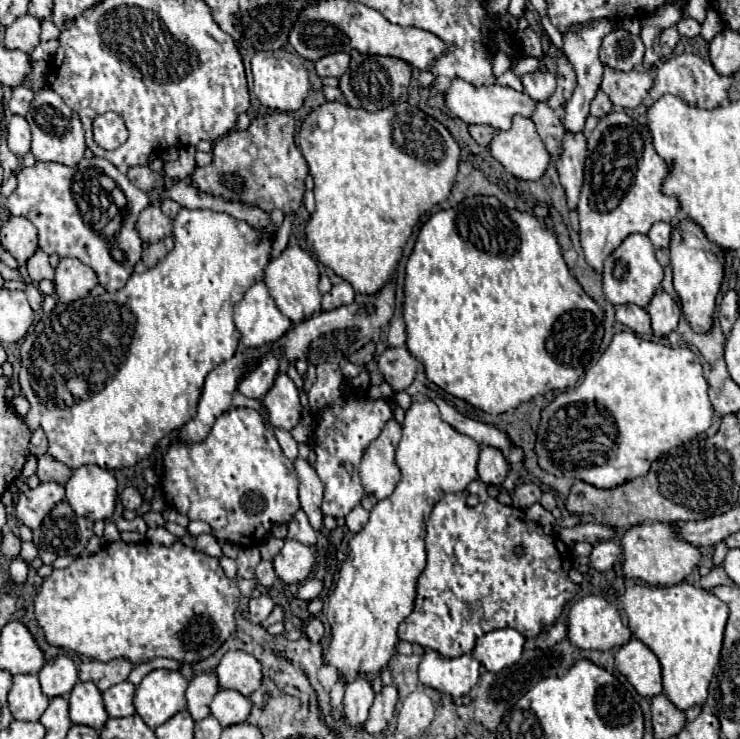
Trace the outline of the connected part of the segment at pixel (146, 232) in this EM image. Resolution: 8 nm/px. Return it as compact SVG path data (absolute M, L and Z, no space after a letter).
M150 205L140 213L136 231L144 243L156 243L164 237L172 237L172 219L164 215L158 205Z

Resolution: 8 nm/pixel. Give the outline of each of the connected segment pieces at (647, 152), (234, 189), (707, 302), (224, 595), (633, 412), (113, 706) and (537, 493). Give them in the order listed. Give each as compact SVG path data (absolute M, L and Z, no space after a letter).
M624 111L608 113L588 135L588 159L584 187L578 203L580 243L588 265L602 273L604 259L632 233L648 233L658 221L670 221L678 213L678 201L660 191L668 165L656 155L648 127Z
M274 113L254 117L246 131L232 129L232 133L220 137L214 143L212 163L192 173L192 185L226 201L256 205L266 213L280 209L284 215L292 215L302 205L306 175L308 163L294 143L294 119L288 113Z
M684 221L672 231L670 243L670 267L674 271L674 289L682 303L682 313L696 333L708 333L712 329L716 295L724 279L724 255L720 247L704 235L704 231L694 221Z
M124 541L108 543L94 555L74 559L66 569L54 569L38 589L34 599L34 615L52 647L80 653L96 661L128 659L132 665L152 661L156 657L176 659L184 665L208 659L234 633L234 611L240 591L236 579L228 579L218 563L208 555L200 555L182 541L170 547L150 541L128 545Z
M622 331L622 333L616 333L614 339L610 341L608 349L602 353L602 357L586 371L586 377L582 381L580 387L576 389L566 389L564 393L556 395L556 399L552 403L548 403L544 409L542 409L542 419L540 419L540 425L538 425L538 433L536 433L536 445L534 445L534 451L538 455L538 467L544 469L546 473L552 473L556 477L572 477L572 479L580 479L584 483L590 483L598 489L614 489L618 485L624 485L636 477L644 477L650 469L650 465L666 451L670 451L672 447L680 445L680 443L686 443L688 439L696 437L698 433L704 433L714 421L714 411L712 411L712 405L710 405L710 399L708 399L708 383L702 375L702 365L698 361L698 357L688 349L688 347L668 347L668 345L658 345L658 343L652 343L652 341L644 341L640 339L638 335L630 333L630 331Z
M122 681L122 683L112 685L108 691L102 693L104 707L106 707L110 717L128 717L128 715L136 713L134 703L132 703L134 689L136 687L130 681Z
M522 482L516 485L512 495L512 505L520 509L528 509L530 505L538 502L542 496L542 490L532 482Z

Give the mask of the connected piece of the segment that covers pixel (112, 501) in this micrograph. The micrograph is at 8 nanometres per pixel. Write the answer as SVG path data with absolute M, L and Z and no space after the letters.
M84 465L68 479L66 499L80 517L92 521L108 519L116 505L116 479L108 469Z

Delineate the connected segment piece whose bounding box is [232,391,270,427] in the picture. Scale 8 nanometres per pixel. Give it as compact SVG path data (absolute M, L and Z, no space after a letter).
M236 391L234 399L232 399L232 405L234 405L234 407L250 407L250 409L256 409L256 411L258 411L258 413L264 417L266 425L270 427L270 423L268 423L268 415L264 415L264 409L262 409L262 405L260 405L256 399L244 397L242 393L238 393L238 391Z

